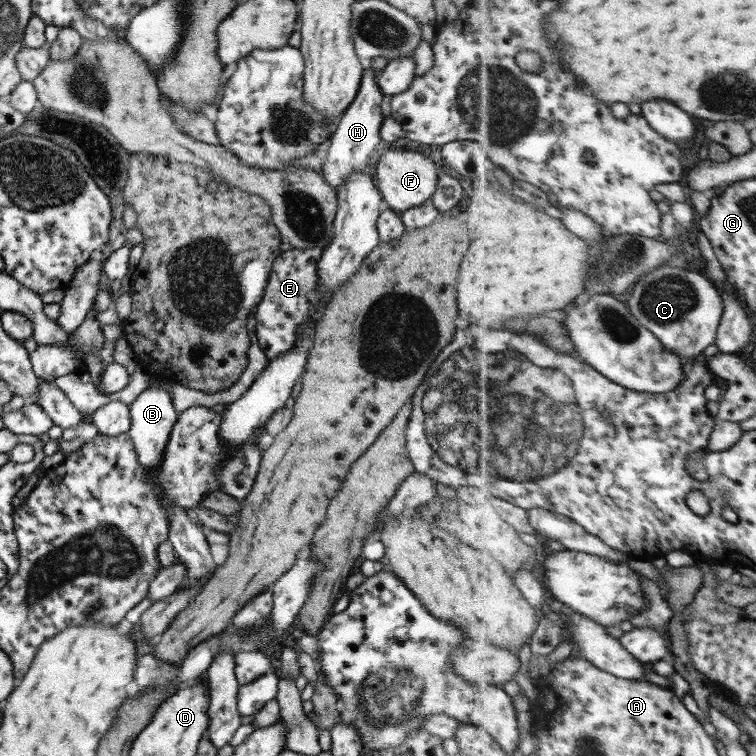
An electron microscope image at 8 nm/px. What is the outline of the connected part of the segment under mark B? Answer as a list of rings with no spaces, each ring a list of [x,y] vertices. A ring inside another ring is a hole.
[[[146,387],[128,404],[128,409],[130,425],[127,435],[131,437],[131,443],[135,447],[137,463],[141,463],[147,473],[153,473],[159,467],[159,461],[161,461],[161,455],[163,455],[163,447],[167,445],[169,433],[178,413],[171,403],[169,392],[160,387]]]

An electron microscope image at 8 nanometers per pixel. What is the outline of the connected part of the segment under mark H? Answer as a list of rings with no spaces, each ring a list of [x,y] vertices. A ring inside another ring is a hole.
[[[366,64],[364,65],[357,94],[353,102],[347,106],[335,122],[335,130],[327,140],[329,147],[327,147],[327,155],[321,160],[321,174],[325,178],[325,182],[335,191],[339,184],[345,182],[347,176],[351,176],[353,172],[365,170],[369,154],[381,140],[379,125],[381,125],[383,117],[379,106],[383,94],[379,92],[379,86],[375,84],[375,74],[376,72],[368,68]]]

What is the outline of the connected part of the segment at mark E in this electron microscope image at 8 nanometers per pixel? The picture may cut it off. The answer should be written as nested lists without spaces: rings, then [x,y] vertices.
[[[292,248],[280,252],[273,261],[263,295],[253,308],[254,335],[267,362],[286,354],[293,347],[299,325],[311,321],[307,315],[313,311],[313,307],[317,307],[317,310],[322,308],[319,302],[321,293],[316,282],[316,264],[321,254],[319,248]]]

